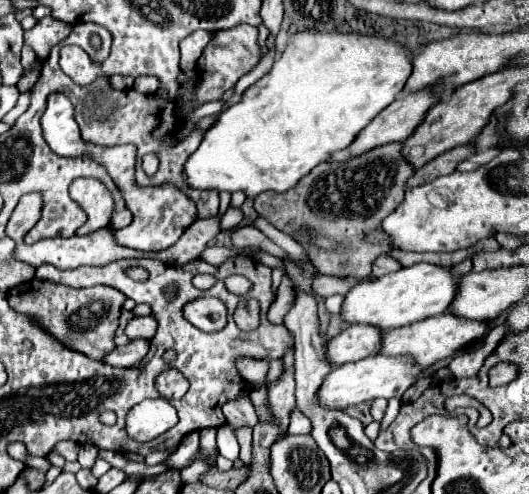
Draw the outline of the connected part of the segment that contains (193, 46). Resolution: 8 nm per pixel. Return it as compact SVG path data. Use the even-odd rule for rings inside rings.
M197 30L195 34L187 36L181 42L181 70L189 70L189 68L193 70L195 68L195 62L201 56L201 52L209 40L211 40L211 32Z

